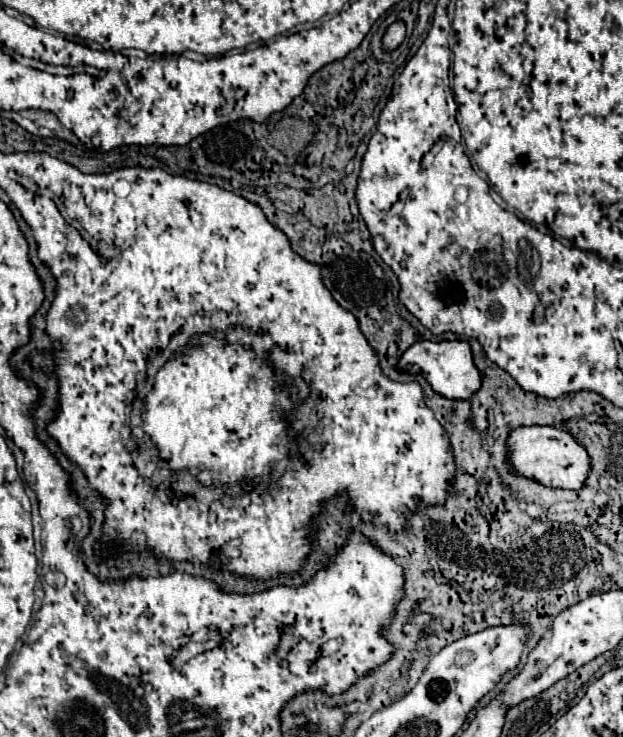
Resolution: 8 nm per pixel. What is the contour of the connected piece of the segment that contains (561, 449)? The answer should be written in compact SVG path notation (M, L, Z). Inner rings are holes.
M528 426L516 428L508 438L510 462L520 476L532 478L550 488L570 488L580 490L586 484L586 476L590 474L590 456L582 444L570 436L570 432L554 428L554 426Z

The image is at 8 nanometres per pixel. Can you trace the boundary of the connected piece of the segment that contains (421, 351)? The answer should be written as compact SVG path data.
M418 340L414 346L410 346L404 356L398 362L400 370L408 370L412 374L424 374L424 378L432 384L434 392L446 396L446 398L458 398L468 400L478 392L482 386L482 376L472 360L470 344L464 340L442 340L442 342L430 342L430 340Z

